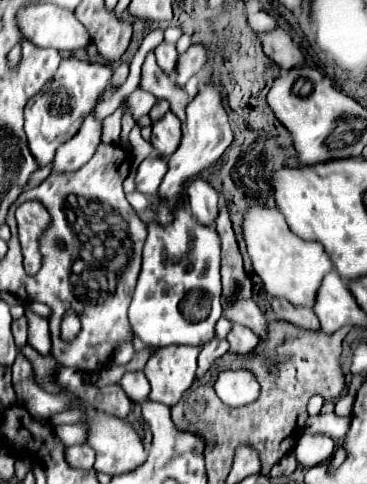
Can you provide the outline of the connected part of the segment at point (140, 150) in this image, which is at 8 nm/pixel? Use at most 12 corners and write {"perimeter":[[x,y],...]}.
{"perimeter":[[140,128],[130,132],[132,166],[136,168],[142,160],[152,154],[150,142],[140,136]]}

